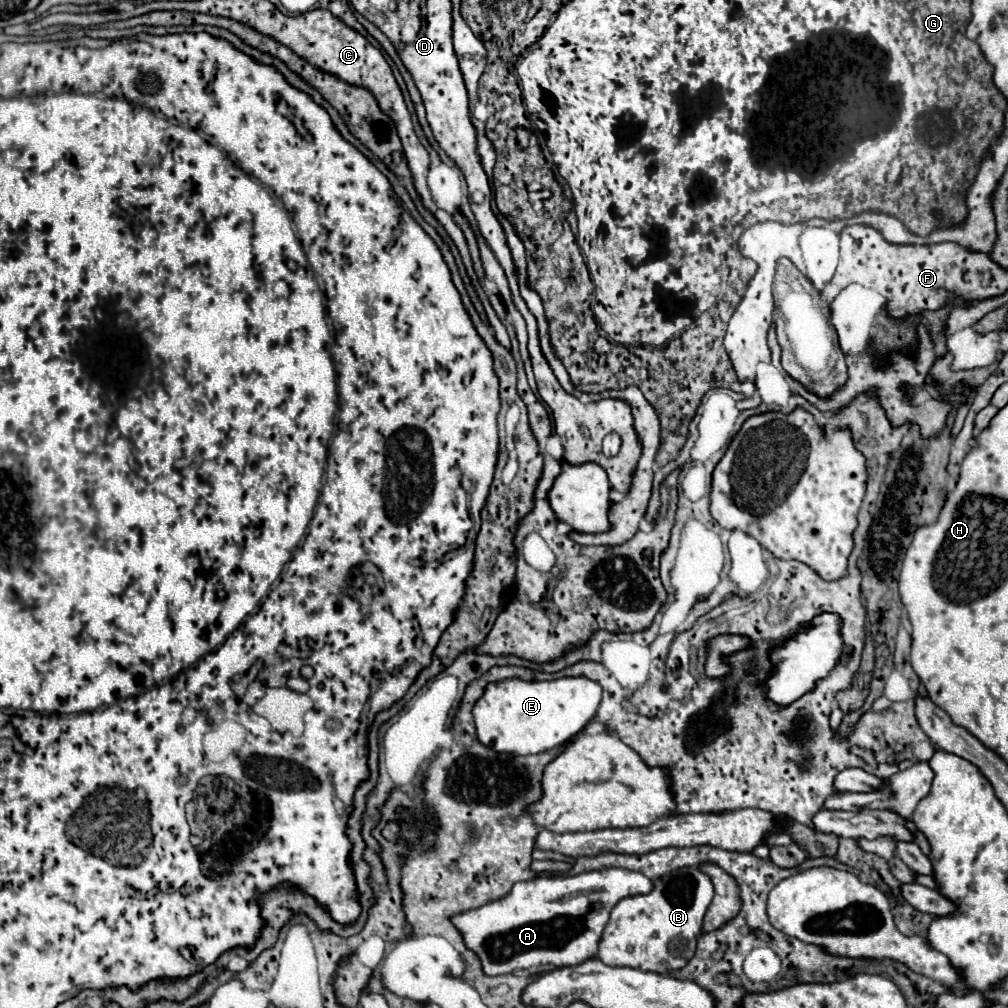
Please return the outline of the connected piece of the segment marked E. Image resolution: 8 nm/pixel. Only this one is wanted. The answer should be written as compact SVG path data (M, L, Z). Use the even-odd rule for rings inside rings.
M518 678L492 682L486 686L484 696L476 702L472 714L476 720L476 734L484 746L492 746L496 752L508 754L538 754L572 740L595 715L602 696L598 682L588 678L558 678L552 682L524 682Z

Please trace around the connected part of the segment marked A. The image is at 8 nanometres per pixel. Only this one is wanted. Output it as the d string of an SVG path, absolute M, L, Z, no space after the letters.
M602 868L602 870L582 872L576 876L538 876L534 880L514 884L512 892L496 902L488 902L480 908L452 916L452 922L464 936L466 946L480 956L484 972L488 976L510 974L514 970L526 970L532 966L548 966L548 964L558 968L576 966L598 952L600 936L610 920L612 908L628 896L648 894L652 886L654 886L652 880L648 880L644 874L626 868Z

